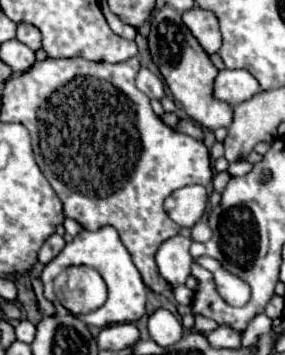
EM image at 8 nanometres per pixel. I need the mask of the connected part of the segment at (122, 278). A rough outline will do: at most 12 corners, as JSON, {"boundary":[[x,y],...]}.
{"boundary":[[113,227],[83,229],[45,265],[45,297],[69,265],[101,273],[109,299],[79,315],[95,327],[133,323],[147,287]]}

